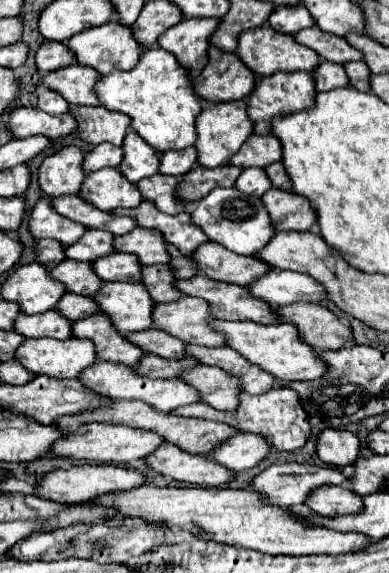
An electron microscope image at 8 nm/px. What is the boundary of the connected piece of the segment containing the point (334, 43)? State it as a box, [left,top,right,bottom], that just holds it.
[293,27,361,63]

